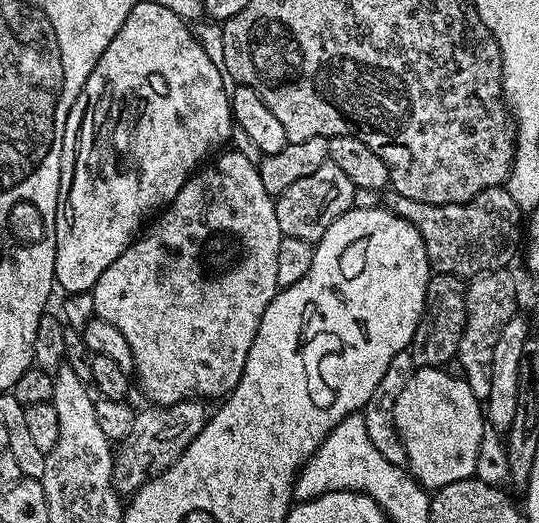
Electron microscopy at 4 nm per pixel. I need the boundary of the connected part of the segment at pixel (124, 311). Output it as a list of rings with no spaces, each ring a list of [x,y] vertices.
[[[228,150],[221,152],[226,154],[218,153],[208,164],[202,165],[200,169],[190,174],[173,201],[156,215],[157,223],[130,242],[129,247],[119,256],[119,260],[115,260],[115,264],[111,264],[111,268],[107,268],[103,276],[99,276],[91,291],[92,313],[98,318],[107,320],[107,324],[115,324],[115,328],[123,332],[123,340],[127,340],[131,348],[136,385],[137,382],[141,385],[142,392],[149,397],[148,401],[154,406],[170,406],[190,400],[210,400],[209,398],[221,400],[230,394],[243,376],[243,368],[247,364],[247,352],[251,352],[251,340],[255,340],[259,320],[263,312],[267,312],[267,304],[271,304],[279,289],[275,259],[279,257],[279,244],[283,235],[279,228],[279,220],[275,220],[274,195],[269,194],[267,188],[263,188],[263,180],[259,180],[257,162],[254,159],[249,159],[247,155],[240,154],[237,150]]]

